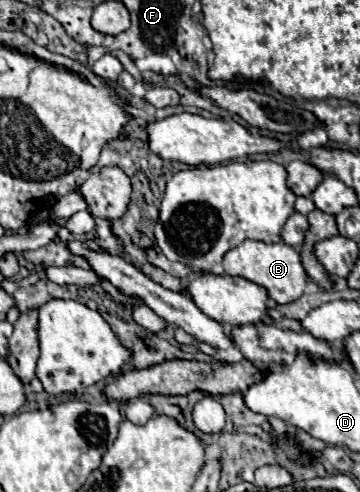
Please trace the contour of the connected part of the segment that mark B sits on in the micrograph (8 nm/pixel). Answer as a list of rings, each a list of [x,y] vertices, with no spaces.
[[[244,240],[240,246],[232,248],[224,256],[224,270],[230,276],[240,276],[258,286],[264,286],[270,298],[274,298],[278,304],[290,304],[298,300],[308,280],[308,274],[304,272],[304,266],[300,262],[300,254],[288,244],[264,244],[264,242]]]

